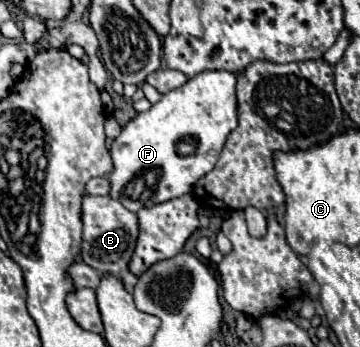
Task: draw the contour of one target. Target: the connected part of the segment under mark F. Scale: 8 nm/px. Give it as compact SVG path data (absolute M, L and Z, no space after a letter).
M208 71L192 77L184 87L172 89L170 93L162 95L158 103L154 103L148 111L136 113L134 119L122 127L122 133L112 141L110 157L112 157L112 171L106 175L110 181L110 197L120 201L128 211L138 211L142 207L152 207L174 197L182 197L192 191L194 183L204 177L204 173L212 171L220 149L228 133L238 125L238 109L236 109L236 75L234 73L220 73Z

